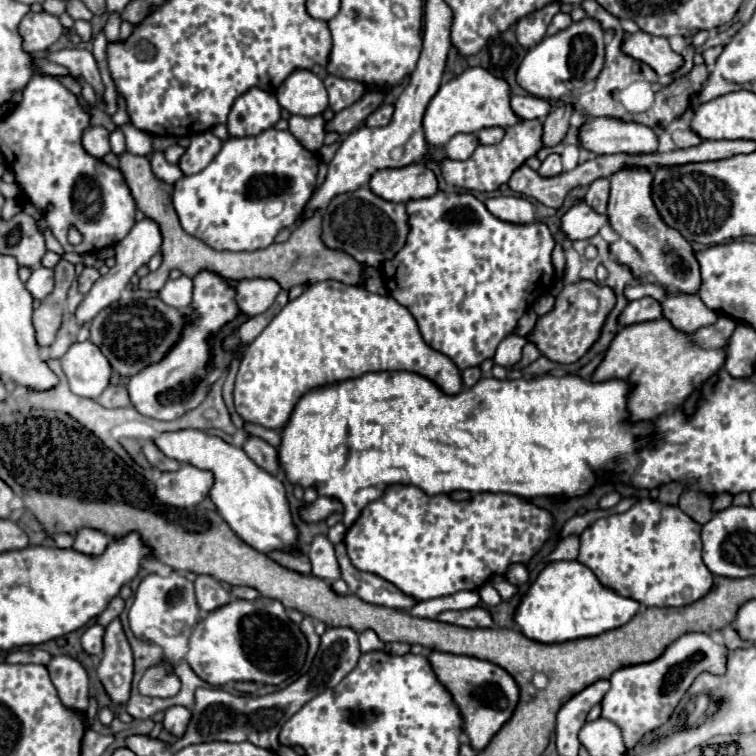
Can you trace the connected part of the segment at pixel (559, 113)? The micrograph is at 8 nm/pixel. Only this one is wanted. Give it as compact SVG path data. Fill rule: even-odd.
M562 105L556 107L548 113L548 117L544 119L544 129L542 129L542 145L544 147L554 147L558 145L566 131L568 131L568 119L572 115L572 107L570 105Z

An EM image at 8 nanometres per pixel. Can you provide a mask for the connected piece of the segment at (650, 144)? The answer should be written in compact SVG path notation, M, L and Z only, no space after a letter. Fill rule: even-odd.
M594 117L580 125L578 141L584 149L604 153L652 153L658 147L654 131L640 123L624 123L620 119Z

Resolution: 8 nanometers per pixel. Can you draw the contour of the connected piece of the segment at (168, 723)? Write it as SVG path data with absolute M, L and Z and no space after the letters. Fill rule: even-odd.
M174 705L174 707L166 709L166 715L164 715L164 727L166 727L174 737L182 737L184 731L186 731L188 719L190 719L190 711L188 711L186 707Z

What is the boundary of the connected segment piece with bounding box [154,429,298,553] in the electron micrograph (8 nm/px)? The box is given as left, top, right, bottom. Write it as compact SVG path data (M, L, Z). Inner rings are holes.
M180 429L168 431L154 437L156 447L170 459L176 459L184 465L194 465L198 469L210 471L214 475L214 483L210 487L210 499L216 505L220 517L230 525L230 529L250 547L260 553L268 553L272 549L294 549L298 547L296 525L290 513L284 485L278 477L260 469L240 447L226 443L216 435L208 435L200 429Z

